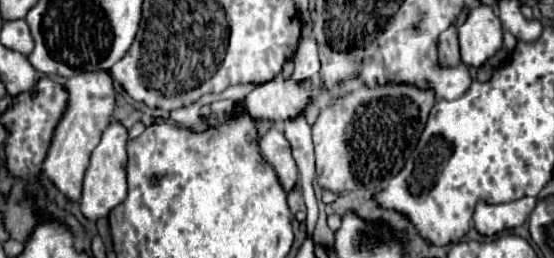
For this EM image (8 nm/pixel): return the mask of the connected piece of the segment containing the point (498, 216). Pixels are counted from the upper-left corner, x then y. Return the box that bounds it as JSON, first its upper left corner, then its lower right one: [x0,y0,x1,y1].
[474,197,536,235]

